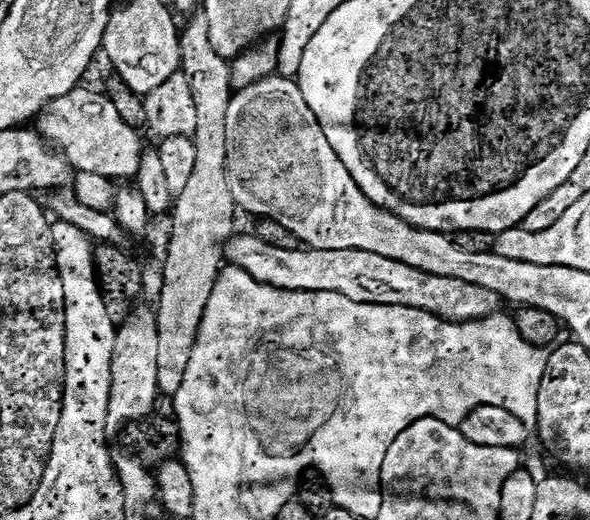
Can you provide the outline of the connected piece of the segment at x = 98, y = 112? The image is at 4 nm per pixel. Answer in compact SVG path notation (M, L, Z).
M80 87L53 99L45 106L37 118L38 132L49 142L72 167L79 173L92 173L102 177L135 179L145 144L139 136L140 130L129 127L117 107L102 92L94 93L91 89Z

